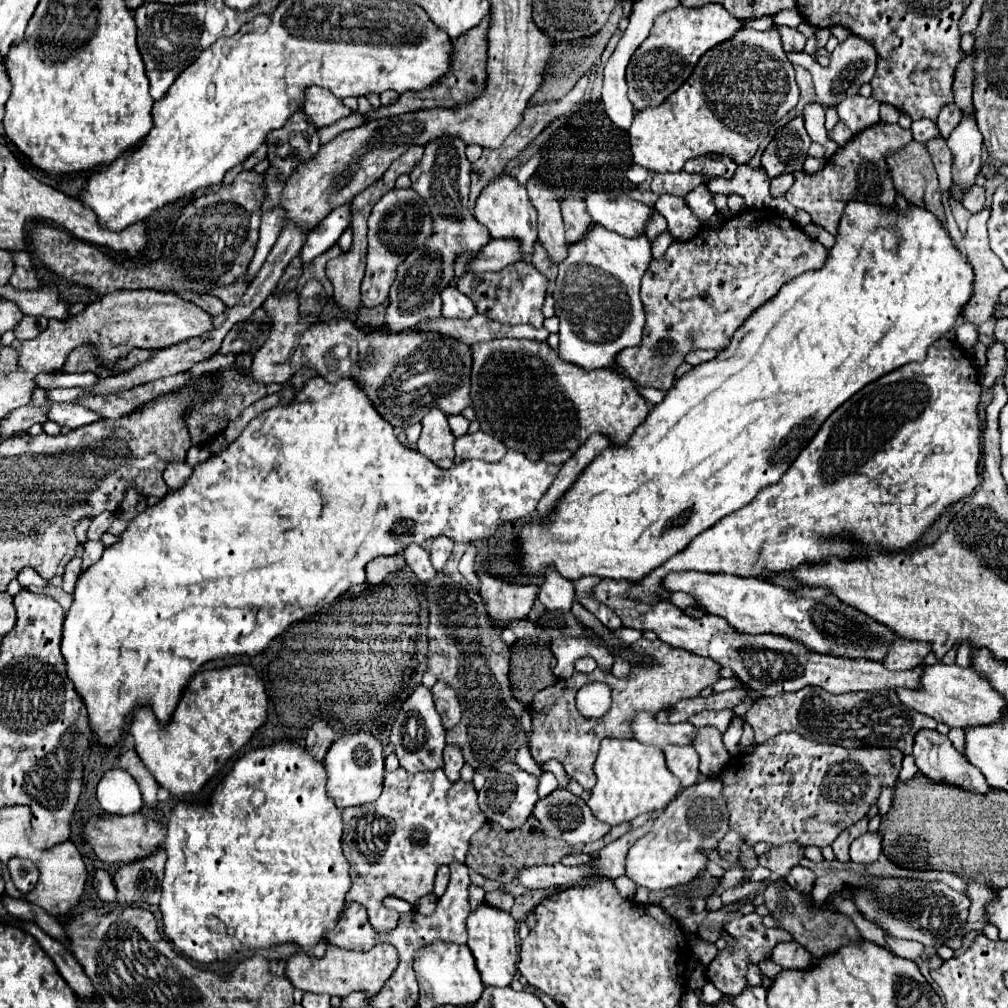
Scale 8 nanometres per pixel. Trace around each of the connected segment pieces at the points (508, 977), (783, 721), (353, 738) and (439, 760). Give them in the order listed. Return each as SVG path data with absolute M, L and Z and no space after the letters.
M481 904L477 910L469 914L467 928L469 928L469 950L475 958L477 970L481 974L481 980L485 986L509 986L513 976L517 974L517 962L519 962L519 936L515 936L515 920L509 912L489 908L487 904Z
M817 686L801 688L799 692L789 692L773 698L763 698L749 712L745 712L743 720L751 724L755 732L757 744L781 734L781 732L797 732L805 738L825 744L837 744L843 748L899 748L903 754L911 754L913 738L919 730L935 730L937 722L925 714L919 714L907 708L893 690L877 690L877 692L849 692L841 696L833 696Z
M371 732L345 734L329 748L325 756L327 770L327 792L339 810L349 806L359 806L377 800L383 788L383 746Z
M419 686L401 706L399 716L393 724L391 732L391 744L399 758L401 768L407 772L421 772L421 770L437 770L443 768L443 748L445 748L445 728L441 724L441 718L435 710L431 690L425 686Z

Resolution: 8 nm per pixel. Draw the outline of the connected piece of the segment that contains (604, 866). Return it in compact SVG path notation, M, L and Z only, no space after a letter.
M649 820L645 826L637 828L637 830L631 830L627 832L625 836L621 836L619 840L607 844L599 854L597 858L593 859L595 864L595 870L601 874L602 877L606 878L617 878L617 876L623 876L625 874L625 856L629 852L629 848L633 846L633 842L637 838L641 838L649 828L651 828L653 820Z

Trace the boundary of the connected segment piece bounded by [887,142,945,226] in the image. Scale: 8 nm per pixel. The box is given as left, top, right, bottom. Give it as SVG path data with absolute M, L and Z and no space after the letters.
M909 142L901 152L891 154L891 156L887 158L887 164L889 164L889 168L891 168L891 176L893 176L893 182L895 182L897 192L899 192L909 204L933 212L933 214L939 218L939 222L945 226L943 198L941 198L937 174L935 174L935 168L933 168L933 162L931 162L931 156L929 156L925 144L921 144L921 142Z

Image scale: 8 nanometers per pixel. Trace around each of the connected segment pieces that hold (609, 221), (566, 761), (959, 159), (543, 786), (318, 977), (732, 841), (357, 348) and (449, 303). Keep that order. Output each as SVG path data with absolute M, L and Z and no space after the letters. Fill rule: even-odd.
M589 192L585 204L597 224L625 238L647 234L647 222L653 216L653 208L647 204L631 200L629 196L609 198L607 192Z
M645 640L633 644L633 652L643 656L651 656L651 666L633 666L631 676L627 680L617 680L613 674L595 668L591 674L575 672L567 680L557 680L553 686L537 692L533 704L529 706L531 716L531 736L529 736L529 752L533 760L543 766L547 760L555 758L563 764L565 772L575 778L585 790L595 786L593 764L599 752L599 744L603 738L633 738L629 732L629 724L637 712L657 714L663 708L673 708L683 698L695 698L705 686L713 686L719 680L719 664L709 658L697 656L685 650L673 650L671 646L657 646L657 640ZM589 682L605 682L611 688L611 708L601 718L585 718L575 706L575 694Z
M965 116L947 138L947 146L953 154L953 186L967 192L975 184L975 176L981 168L983 136L975 118Z
M543 772L541 780L539 780L539 788L537 788L539 798L545 798L545 796L549 796L549 792L555 792L555 790L557 790L555 776L551 772Z
M389 942L377 944L371 952L353 952L353 950L341 950L335 946L327 946L327 952L323 958L313 958L309 954L293 954L287 960L287 974L295 988L301 992L313 992L313 994L329 994L329 996L349 996L351 992L365 992L367 998L373 998L385 984L385 980L393 974L393 970L399 964L397 950Z
M729 830L729 832L721 838L721 842L719 842L719 846L717 846L717 852L719 852L719 856L721 856L723 860L735 862L735 860L739 858L739 850L741 850L741 844L743 844L743 842L745 842L745 840L743 840L743 836L741 836L739 832Z
M297 292L281 298L269 296L263 308L273 320L273 330L255 354L253 372L249 374L263 384L287 384L301 368L313 368L317 376L331 384L341 378L353 378L361 384L373 408L393 428L417 424L431 408L451 416L471 406L471 346L451 336L419 330L365 334L349 320L331 322L331 326L323 322L309 324L299 318Z
M447 286L441 292L441 300L443 300L445 318L471 318L477 314L475 304L465 294L461 294L455 286Z

